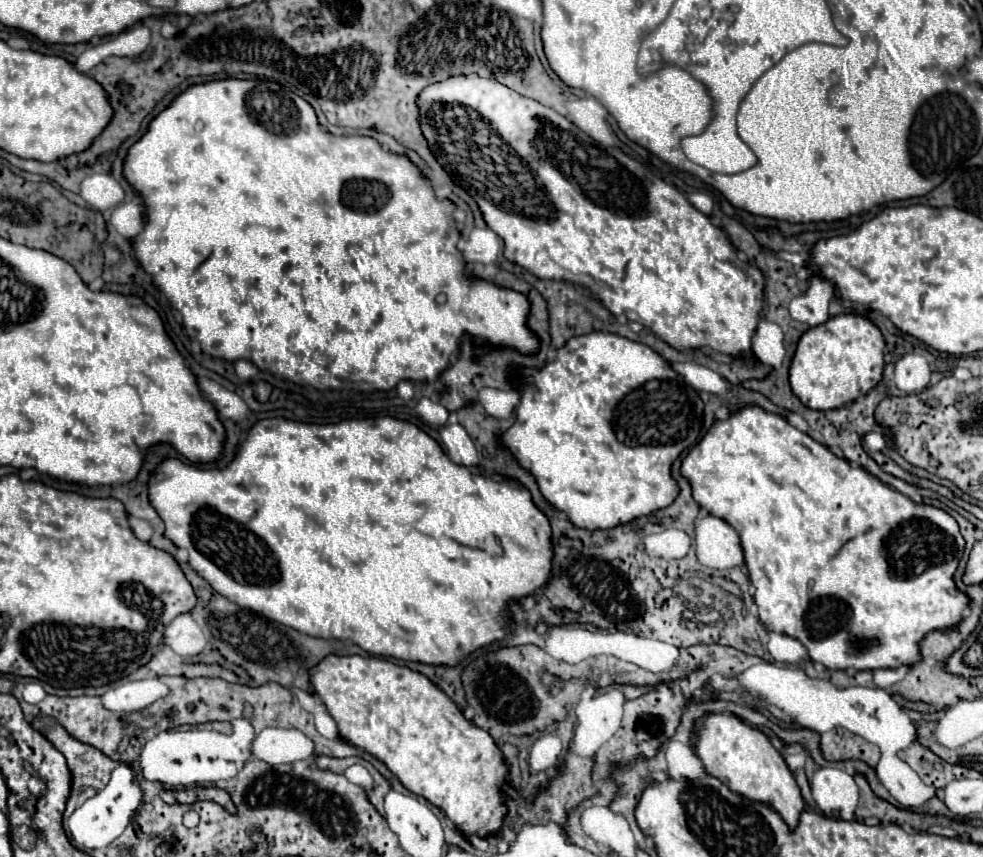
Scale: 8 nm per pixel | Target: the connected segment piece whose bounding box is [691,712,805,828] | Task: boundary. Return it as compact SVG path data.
M709 712L703 714L699 720L695 720L691 742L693 752L701 760L707 774L719 778L733 792L743 794L749 800L769 804L783 816L783 820L791 828L797 826L799 814L805 810L801 790L795 782L793 772L785 764L781 752L775 750L775 746L771 746L771 740L761 730L751 728L747 722L743 722L733 714Z

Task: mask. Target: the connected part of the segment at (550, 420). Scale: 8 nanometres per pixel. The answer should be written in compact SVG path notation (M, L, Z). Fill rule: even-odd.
M603 332L569 338L565 342L565 346L557 350L555 360L547 362L541 370L535 370L533 376L521 376L519 384L521 384L521 404L517 406L517 418L515 418L513 426L501 434L499 440L513 454L517 464L535 478L543 498L547 502L551 502L557 510L565 512L569 516L569 522L575 528L611 530L615 526L627 524L639 516L647 516L663 506L669 506L677 498L679 486L671 478L671 464L683 450L687 450L691 444L697 442L699 432L701 432L701 420L703 420L703 402L697 396L697 392L683 378L679 378L679 374L675 374L675 370L667 364L667 360L661 358L657 352L653 352L649 346L645 346L641 342L633 342L625 336L603 334Z

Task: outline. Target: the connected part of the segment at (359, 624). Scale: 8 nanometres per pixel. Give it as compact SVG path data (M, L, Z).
M391 416L341 420L337 424L303 424L287 418L257 420L245 440L237 446L235 458L225 468L197 468L179 458L167 458L149 474L147 492L149 504L165 522L165 536L175 546L189 552L191 568L205 578L215 592L247 610L255 610L265 618L271 618L273 622L291 626L309 636L351 640L371 654L455 666L459 664L459 658L465 658L479 646L505 638L509 632L505 602L533 594L551 574L553 550L549 520L531 502L527 488L517 484L513 478L489 474L479 466L467 468L453 464L431 436L415 424Z

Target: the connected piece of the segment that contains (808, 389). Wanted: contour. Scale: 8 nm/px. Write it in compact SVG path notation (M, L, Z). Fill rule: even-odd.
M841 314L829 318L825 324L809 328L797 342L795 356L789 366L789 384L793 394L803 402L803 406L813 410L833 410L841 408L861 396L863 390L871 390L883 376L883 336L877 326L873 326L867 318Z

